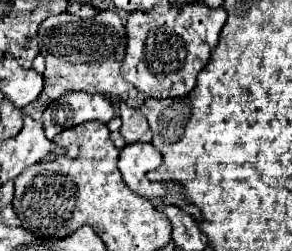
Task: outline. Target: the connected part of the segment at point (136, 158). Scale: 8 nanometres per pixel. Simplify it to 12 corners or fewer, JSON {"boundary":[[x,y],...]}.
{"boundary":[[128,143],[118,169],[134,193],[160,197],[198,219],[194,207],[168,197],[146,173],[160,167],[162,155],[152,143]]}

